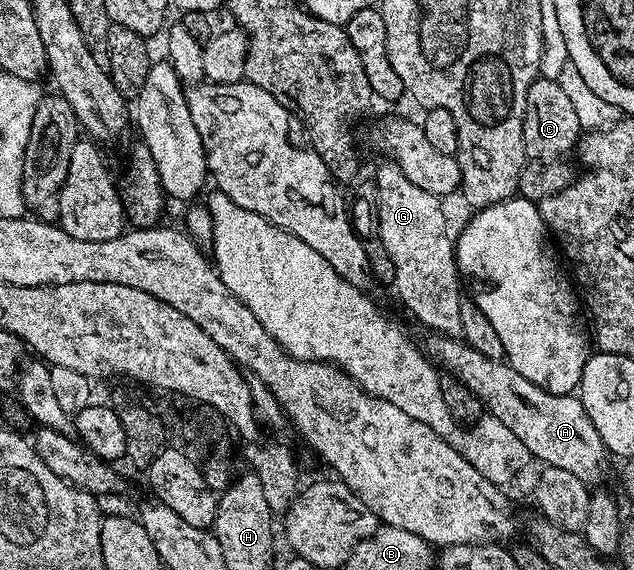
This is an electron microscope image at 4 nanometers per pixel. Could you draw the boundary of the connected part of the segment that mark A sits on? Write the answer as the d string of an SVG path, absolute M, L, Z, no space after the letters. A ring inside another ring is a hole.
M430 333L424 342L427 356L445 374L454 375L482 402L489 414L495 415L530 450L539 464L564 469L580 477L587 485L594 485L606 467L608 452L596 425L588 417L581 398L577 394L553 395L537 387L528 377L516 373L516 369L502 359L489 359L484 353L476 353L461 338Z

